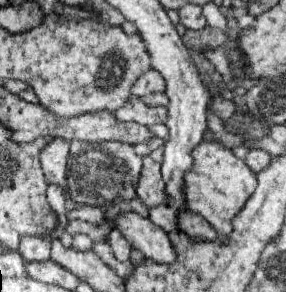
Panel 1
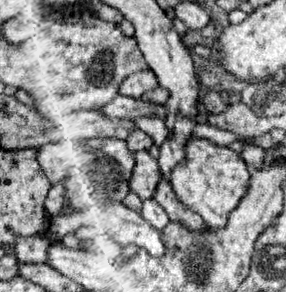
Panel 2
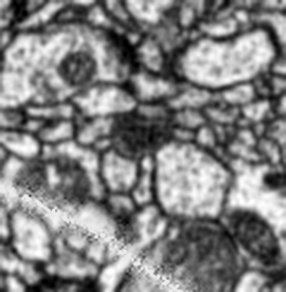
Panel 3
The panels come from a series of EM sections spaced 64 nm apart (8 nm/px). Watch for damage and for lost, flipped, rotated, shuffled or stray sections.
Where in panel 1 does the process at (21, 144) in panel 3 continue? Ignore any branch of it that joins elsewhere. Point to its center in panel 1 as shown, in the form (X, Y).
(54, 157)

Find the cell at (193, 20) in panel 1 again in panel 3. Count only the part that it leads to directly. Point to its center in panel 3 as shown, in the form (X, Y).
(216, 30)

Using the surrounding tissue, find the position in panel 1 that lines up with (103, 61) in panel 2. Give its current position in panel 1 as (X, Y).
(106, 66)

